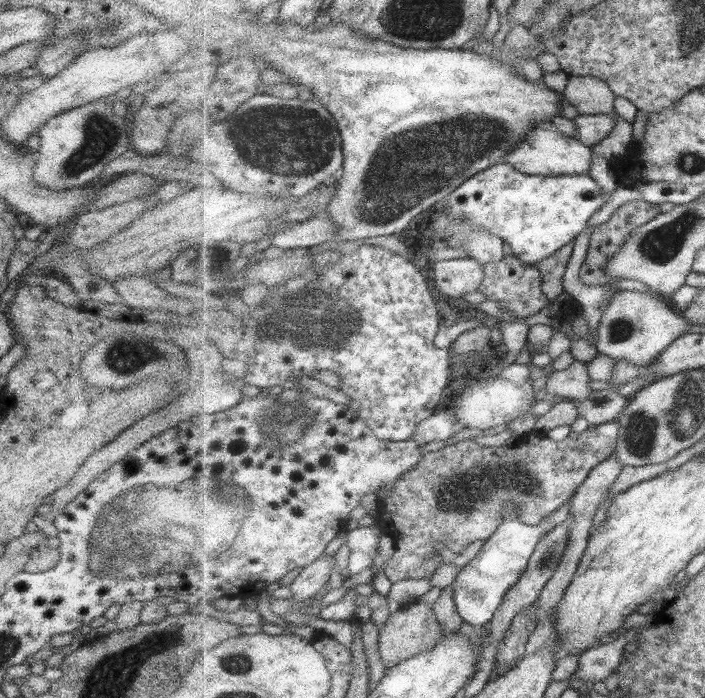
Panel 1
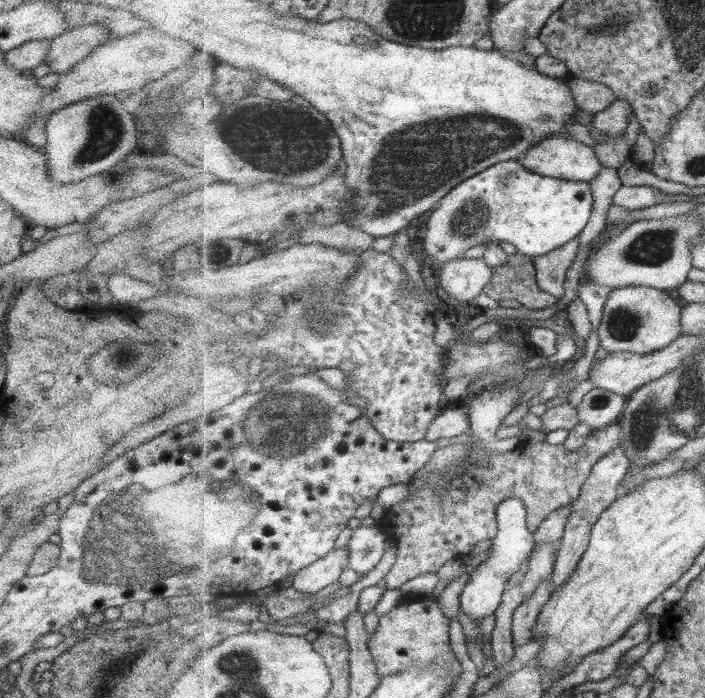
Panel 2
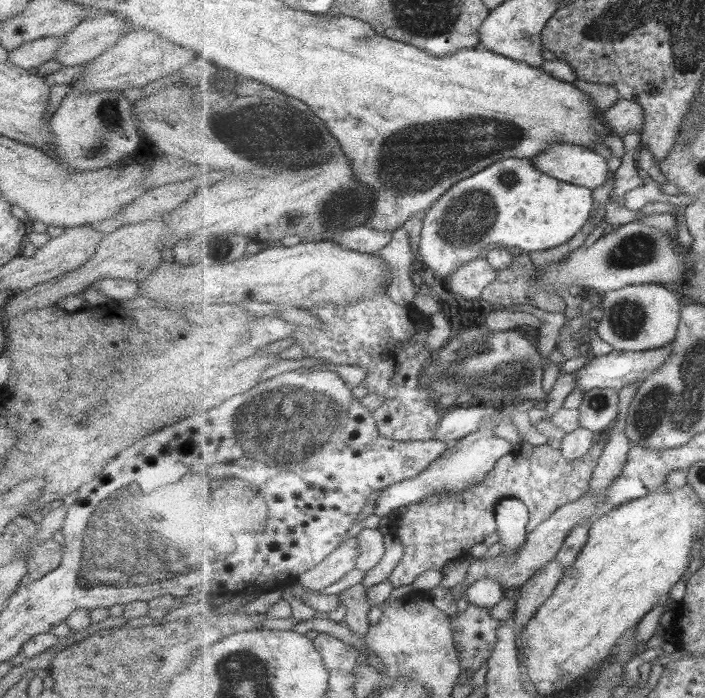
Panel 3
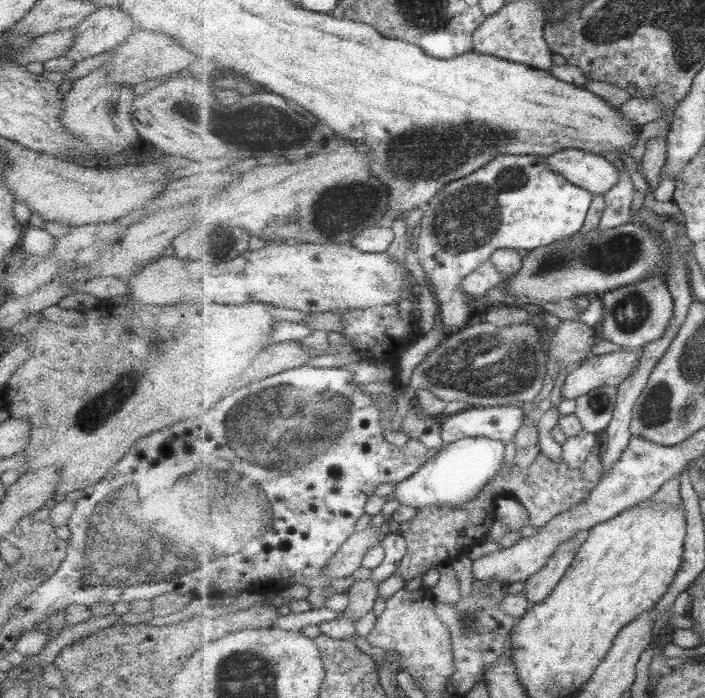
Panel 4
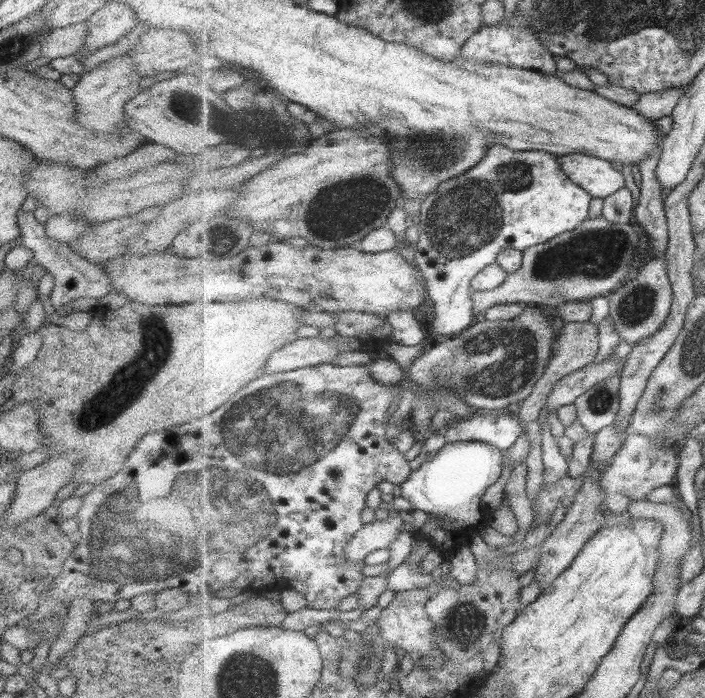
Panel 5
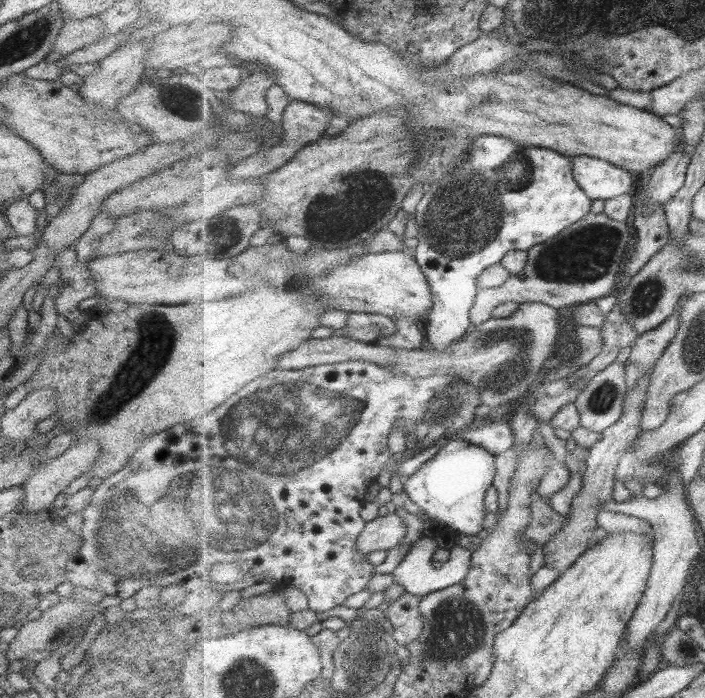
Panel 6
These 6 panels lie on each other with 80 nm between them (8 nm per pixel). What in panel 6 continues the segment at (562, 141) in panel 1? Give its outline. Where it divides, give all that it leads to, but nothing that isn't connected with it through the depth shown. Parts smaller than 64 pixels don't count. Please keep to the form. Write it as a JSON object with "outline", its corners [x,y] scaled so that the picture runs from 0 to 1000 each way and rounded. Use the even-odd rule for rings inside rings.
{"outline":[[[838,223],[809,228],[816,258],[841,287],[860,287],[864,291],[904,272],[905,261],[898,259],[902,251],[861,229]]]}

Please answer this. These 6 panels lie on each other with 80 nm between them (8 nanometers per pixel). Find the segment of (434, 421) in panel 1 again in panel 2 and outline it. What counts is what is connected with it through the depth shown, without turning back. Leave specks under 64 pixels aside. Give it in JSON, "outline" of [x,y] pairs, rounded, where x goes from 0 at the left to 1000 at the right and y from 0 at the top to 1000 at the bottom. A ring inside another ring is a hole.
{"outline":[[[651,582],[626,592],[609,612],[603,629],[616,632],[626,628],[645,628],[667,619],[668,613],[664,590]]]}

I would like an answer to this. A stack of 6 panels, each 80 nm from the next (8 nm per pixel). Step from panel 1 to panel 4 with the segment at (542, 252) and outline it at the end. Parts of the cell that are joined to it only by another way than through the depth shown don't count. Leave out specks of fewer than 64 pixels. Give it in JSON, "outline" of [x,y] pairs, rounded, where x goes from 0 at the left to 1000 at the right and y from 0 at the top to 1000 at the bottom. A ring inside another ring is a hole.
{"outline":[[[716,221],[667,252],[633,264],[603,292],[597,331],[586,352],[593,375],[613,405],[613,421],[621,438],[620,460],[633,470],[665,461],[671,437],[665,433],[665,421],[655,414],[655,401],[696,371],[705,358],[750,361],[816,338],[831,319],[843,282],[843,277],[782,242],[773,225],[759,222]]]}

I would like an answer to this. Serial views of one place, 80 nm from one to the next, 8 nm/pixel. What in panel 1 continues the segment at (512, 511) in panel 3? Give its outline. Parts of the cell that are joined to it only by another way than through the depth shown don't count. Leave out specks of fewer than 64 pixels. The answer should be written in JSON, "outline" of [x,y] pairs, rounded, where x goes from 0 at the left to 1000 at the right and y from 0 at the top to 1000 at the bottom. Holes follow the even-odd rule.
{"outline":[[[809,719],[784,734],[765,754],[753,754],[736,742],[723,738],[723,726],[715,728],[715,746],[706,759],[688,775],[679,792],[661,809],[645,830],[645,865],[660,891],[675,901],[695,894],[712,870],[719,848],[730,841],[739,825],[748,819],[752,799],[757,795],[765,775],[773,764],[782,762],[790,752],[797,752],[810,742]]]}

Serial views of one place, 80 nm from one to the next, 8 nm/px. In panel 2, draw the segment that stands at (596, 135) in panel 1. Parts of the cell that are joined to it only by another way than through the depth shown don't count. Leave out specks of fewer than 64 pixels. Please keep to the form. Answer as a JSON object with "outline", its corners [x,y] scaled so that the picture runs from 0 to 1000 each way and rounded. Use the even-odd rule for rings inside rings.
{"outline":[[[877,142],[862,158],[841,166],[837,181],[857,195],[878,196],[892,183],[892,166],[898,165],[902,165],[898,152]]]}

